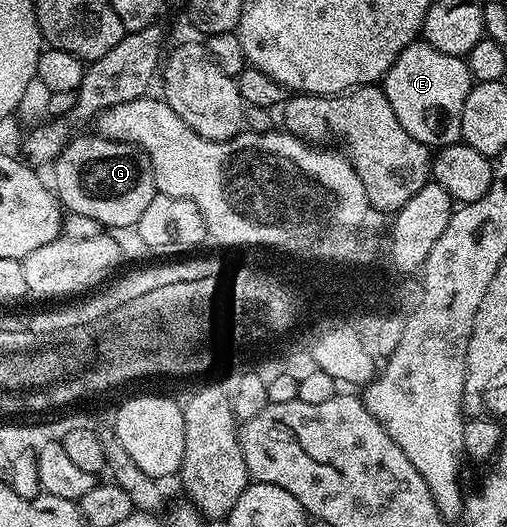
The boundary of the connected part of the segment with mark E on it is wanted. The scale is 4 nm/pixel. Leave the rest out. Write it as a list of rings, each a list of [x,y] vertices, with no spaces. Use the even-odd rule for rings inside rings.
[[[416,40],[409,43],[393,60],[393,68],[383,77],[381,88],[393,104],[393,113],[401,120],[401,128],[428,148],[456,145],[462,139],[461,112],[469,96],[473,79],[466,61],[445,52],[437,52],[428,42]]]

